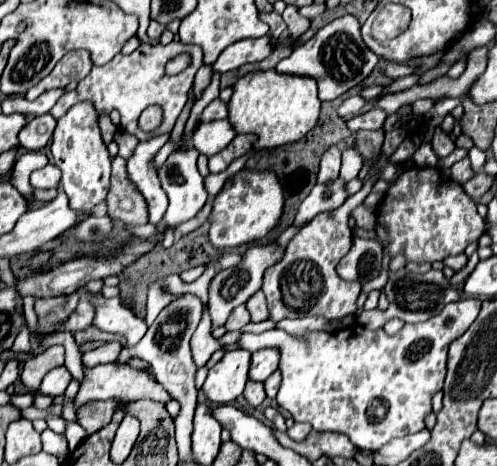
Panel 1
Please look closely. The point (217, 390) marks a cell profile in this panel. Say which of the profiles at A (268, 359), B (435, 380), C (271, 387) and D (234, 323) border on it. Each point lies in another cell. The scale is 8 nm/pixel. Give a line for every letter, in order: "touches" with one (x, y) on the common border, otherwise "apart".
A: touches (248, 367)
B: touches (246, 349)
C: apart
D: apart

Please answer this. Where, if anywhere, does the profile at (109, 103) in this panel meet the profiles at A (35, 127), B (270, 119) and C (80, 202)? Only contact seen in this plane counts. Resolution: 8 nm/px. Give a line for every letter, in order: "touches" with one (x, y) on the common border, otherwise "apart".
A: touches (51, 116)
B: apart
C: touches (81, 102)

